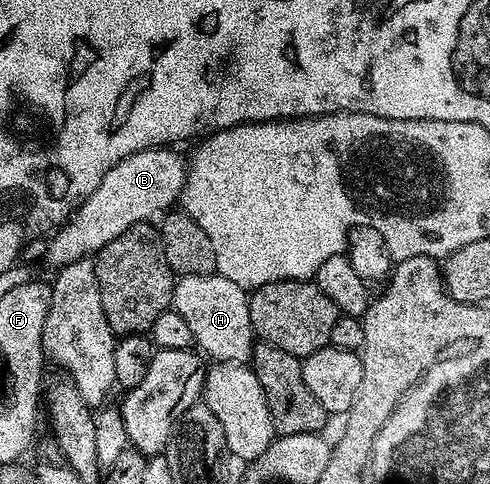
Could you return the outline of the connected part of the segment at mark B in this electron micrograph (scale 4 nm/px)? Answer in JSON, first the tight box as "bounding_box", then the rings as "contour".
{"bounding_box":[47,147,188,266],"contour":[[[171,147],[147,148],[138,154],[130,154],[130,158],[126,158],[115,164],[110,170],[106,170],[106,178],[102,178],[102,182],[98,182],[98,190],[94,190],[94,194],[90,194],[90,198],[86,198],[86,202],[82,202],[79,208],[68,217],[63,227],[47,241],[47,243],[49,242],[49,262],[56,264],[55,266],[63,266],[75,260],[91,257],[100,252],[102,246],[106,246],[106,242],[114,242],[114,238],[118,238],[118,234],[122,234],[122,230],[130,230],[130,226],[151,221],[169,211],[175,205],[172,203],[175,200],[177,203],[181,199],[187,177],[188,166],[185,157],[180,157]]]}

